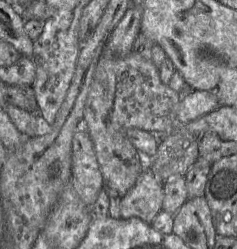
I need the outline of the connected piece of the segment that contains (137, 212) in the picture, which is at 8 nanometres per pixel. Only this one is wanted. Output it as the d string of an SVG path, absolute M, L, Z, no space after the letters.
M145 158L145 168L135 185L120 200L121 218L136 217L151 224L163 210L163 184L150 168L150 161Z

